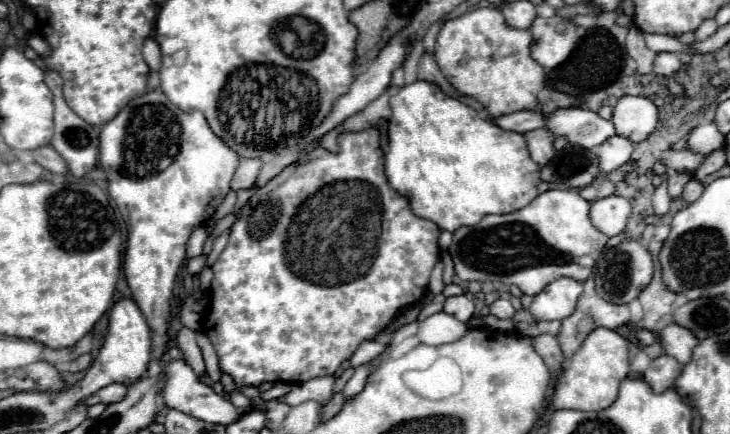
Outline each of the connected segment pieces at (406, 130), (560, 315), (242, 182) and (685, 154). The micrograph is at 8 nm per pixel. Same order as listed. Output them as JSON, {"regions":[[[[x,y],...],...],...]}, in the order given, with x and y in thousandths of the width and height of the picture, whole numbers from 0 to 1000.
{"regions":[[[[568,187],[563,196],[549,200],[547,214],[536,224],[533,242],[536,242],[536,274],[533,274],[533,334],[530,334],[530,348],[527,348],[527,399],[530,399],[530,412],[533,412],[536,431],[563,463],[563,482],[566,482],[568,495],[574,495],[579,505],[588,505],[588,509],[599,514],[601,528],[610,528],[610,532],[621,537],[623,528],[629,528],[634,518],[656,514],[664,495],[675,495],[675,491],[686,495],[686,491],[700,491],[700,486],[716,482],[722,468],[727,468],[738,449],[736,445],[738,380],[727,371],[725,348],[722,348],[722,325],[716,320],[716,311],[703,306],[703,302],[689,302],[684,288],[667,279],[656,256],[651,256],[651,251],[634,242],[632,233],[610,219],[601,196],[588,191],[588,187]]],[[[768,638],[758,652],[752,652],[738,680],[730,684],[730,698],[725,707],[725,721],[736,740],[758,740],[758,735],[774,735],[788,717],[788,698],[793,680],[799,675],[799,652]]],[[[330,366],[322,394],[322,408],[316,417],[316,435],[327,440],[336,431],[347,431],[349,412],[355,408],[355,385],[360,385],[358,366]]],[[[919,343],[905,357],[905,376],[911,376],[914,385],[938,385],[938,394],[955,389],[963,371],[966,371],[966,362],[952,357],[947,348],[922,348]]]]}

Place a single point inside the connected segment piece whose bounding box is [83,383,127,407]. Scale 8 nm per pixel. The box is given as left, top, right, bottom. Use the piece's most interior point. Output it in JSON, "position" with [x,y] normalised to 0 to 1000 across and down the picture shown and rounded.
{"position":[152,906]}

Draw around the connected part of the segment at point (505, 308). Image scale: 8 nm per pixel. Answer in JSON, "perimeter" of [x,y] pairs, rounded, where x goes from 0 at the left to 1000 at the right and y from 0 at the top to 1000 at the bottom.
{"perimeter":[[[681,689],[670,712],[673,712],[673,726],[678,726],[684,735],[700,735],[705,726],[705,712],[697,689]]]}

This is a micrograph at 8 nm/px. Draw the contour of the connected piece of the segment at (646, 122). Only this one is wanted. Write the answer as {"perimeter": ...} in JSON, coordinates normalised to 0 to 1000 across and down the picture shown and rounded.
{"perimeter":[[[856,219],[845,233],[840,251],[840,288],[845,311],[853,311],[870,329],[886,320],[897,297],[900,279],[900,242],[886,224]]]}

